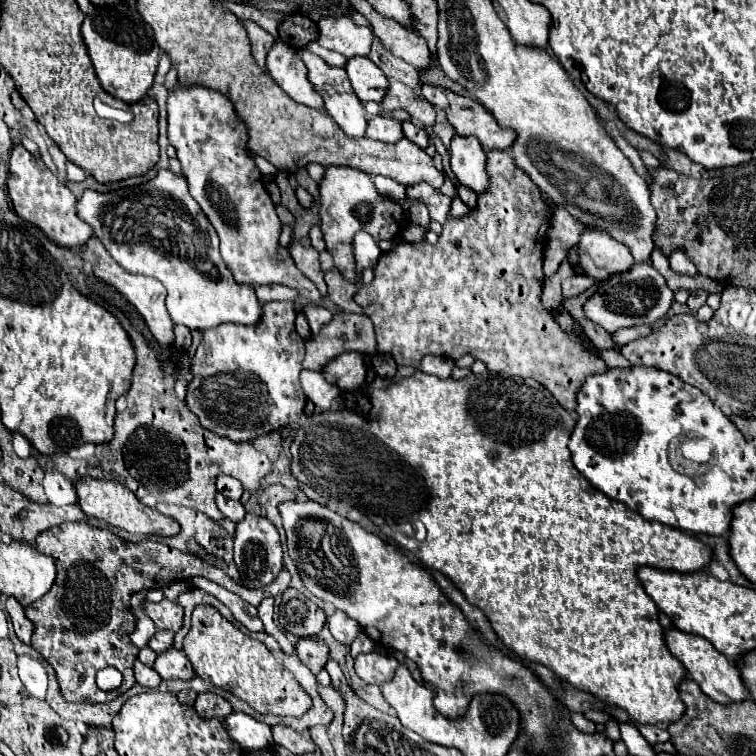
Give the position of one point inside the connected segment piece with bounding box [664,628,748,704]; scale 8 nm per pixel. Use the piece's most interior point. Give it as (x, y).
(717, 677)

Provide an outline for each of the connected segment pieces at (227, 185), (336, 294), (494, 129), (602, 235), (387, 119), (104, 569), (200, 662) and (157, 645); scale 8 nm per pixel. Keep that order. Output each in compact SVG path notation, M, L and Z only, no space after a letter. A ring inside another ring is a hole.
M178 86L168 96L168 140L178 152L182 172L188 178L190 194L200 204L202 212L208 216L210 224L216 228L218 238L220 238L220 254L236 282L254 284L254 286L284 284L288 288L298 290L300 296L308 298L310 302L320 302L322 298L320 298L320 292L314 286L314 282L310 282L304 276L298 278L298 274L302 274L302 272L296 268L296 264L290 256L290 250L286 246L280 246L280 242L278 242L280 220L278 220L276 208L262 184L264 182L262 174L260 174L258 166L254 164L252 154L246 148L246 140L248 140L246 126L236 118L234 106L230 106L228 102L230 100L224 94L220 94L216 90L202 88L202 86L194 86L194 88Z
M320 252L320 268L322 268L324 280L328 284L328 296L330 296L330 300L338 308L342 308L344 312L364 314L364 310L352 300L354 292L360 288L360 278L358 278L358 284L352 284L348 280L344 280L344 276L334 268L328 252Z
M424 84L422 86L422 96L438 110L442 110L448 118L448 122L454 126L454 130L460 134L460 136L476 136L480 140L482 146L486 148L498 148L498 150L508 150L514 142L514 132L510 132L508 128L500 128L498 122L494 120L494 116L490 116L486 112L486 108L482 108L482 104L474 102L472 98L468 96L458 96L454 94L452 90L448 88L442 88L442 86L434 86L434 84Z
M586 228L580 234L578 266L584 276L594 280L606 280L606 276L632 268L632 264L634 258L630 250L606 232Z
M374 116L368 122L368 130L366 136L372 140L380 140L380 142L398 142L400 138L404 138L402 134L402 126L398 120L394 120L392 116Z
M86 522L62 524L62 528L42 532L36 538L36 550L54 558L56 580L42 598L26 608L26 616L34 624L32 648L54 668L66 702L110 702L136 684L132 664L138 648L128 638L136 628L136 616L130 608L130 596L134 592L144 588L160 590L162 582L168 586L178 580L202 576L238 594L248 604L258 606L264 598L274 598L290 586L290 574L282 570L270 588L250 590L194 554L152 540L130 542ZM106 666L116 666L124 674L124 684L118 690L104 692L96 686L96 672Z
M194 608L192 628L184 638L184 654L202 680L214 684L216 688L232 692L260 714L300 718L312 706L310 696L302 690L294 676L288 670L284 670L284 666L272 656L272 652L262 642L252 640L226 618L222 618L222 614L216 608Z
M156 632L156 634L150 638L148 646L150 646L154 652L162 654L162 652L166 652L166 650L172 648L172 638L174 638L172 632Z

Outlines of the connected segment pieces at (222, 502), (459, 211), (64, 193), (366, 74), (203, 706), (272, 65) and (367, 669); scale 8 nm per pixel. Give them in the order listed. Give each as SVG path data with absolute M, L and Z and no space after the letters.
M220 492L216 494L216 506L218 506L218 510L226 516L226 518L230 518L232 522L242 522L244 520L244 506L240 504L240 502L234 502L234 500L228 500L228 498L224 498Z
M458 196L453 198L449 216L453 219L458 219L465 216L469 211L469 207Z
M16 144L10 154L10 170L8 170L8 194L12 206L20 218L38 226L52 242L66 248L82 246L90 236L90 226L78 220L74 212L76 196L46 168L40 156L28 152L22 144Z
M364 56L348 58L346 72L348 72L348 78L352 82L356 96L360 96L362 102L368 102L368 100L380 102L384 98L388 80L372 60L368 60Z
M198 694L196 704L194 704L198 716L202 718L226 718L232 712L232 706L224 700L218 698L216 694Z
M278 40L274 48L268 52L266 68L270 76L278 82L278 86L296 102L308 108L322 108L324 100L316 92L316 88L308 80L306 66L298 60L296 50L290 48L286 42Z
M370 652L370 654L362 654L354 660L354 670L356 674L366 682L366 684L384 684L388 680L392 680L394 672L398 668L398 660L394 656L388 654L380 654L380 652Z

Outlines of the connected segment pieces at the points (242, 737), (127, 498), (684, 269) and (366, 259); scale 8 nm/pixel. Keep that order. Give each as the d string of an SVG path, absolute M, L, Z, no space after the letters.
M232 712L226 718L226 730L242 750L264 750L272 744L270 728L244 712Z
M86 476L76 482L76 494L78 494L78 504L86 516L104 520L104 522L118 526L130 534L136 534L136 536L174 536L180 530L178 522L160 514L158 510L152 510L152 508L140 504L138 498L128 488L122 488L120 484Z
M682 248L674 250L672 256L670 256L670 268L678 274L686 274L686 276L696 276L696 268L694 268L694 262L684 254Z
M358 232L358 236L356 236L356 268L358 268L358 276L360 276L362 268L372 268L376 264L378 256L380 256L378 240L374 240L374 236L370 236L368 232Z

